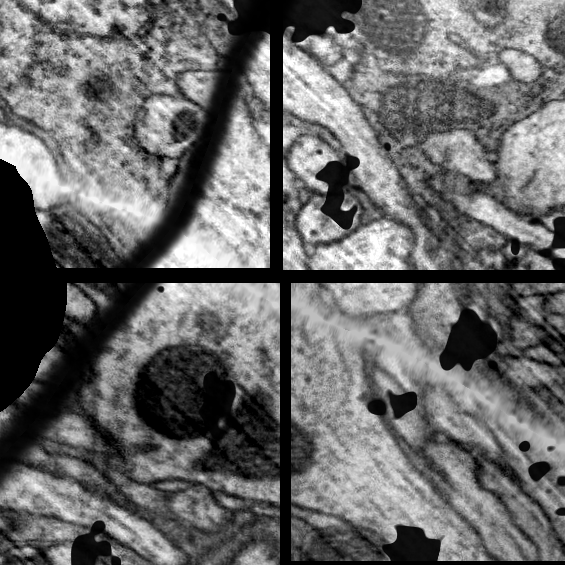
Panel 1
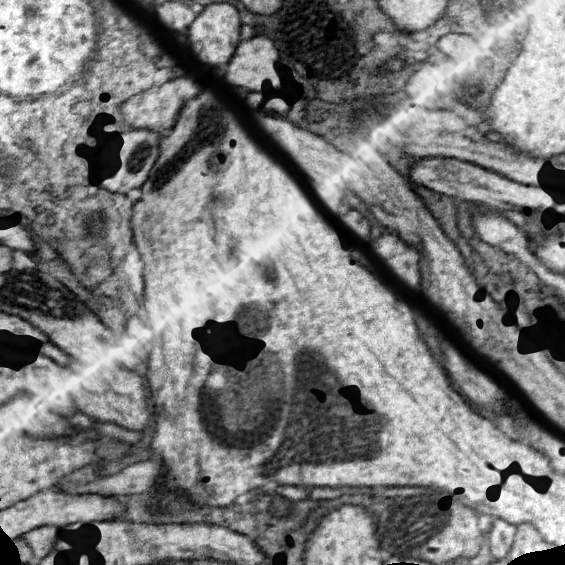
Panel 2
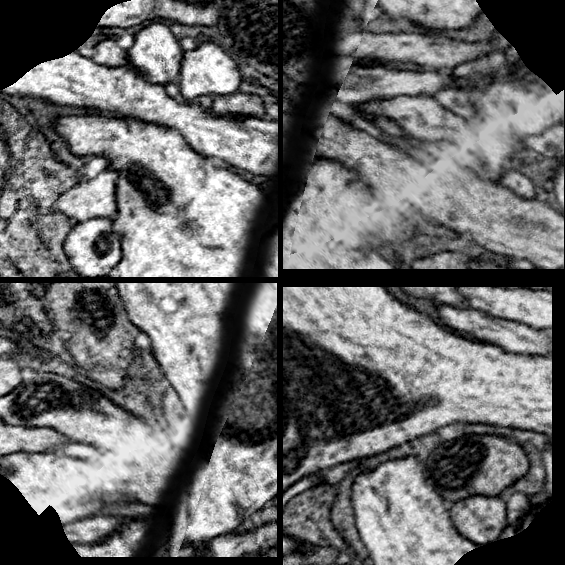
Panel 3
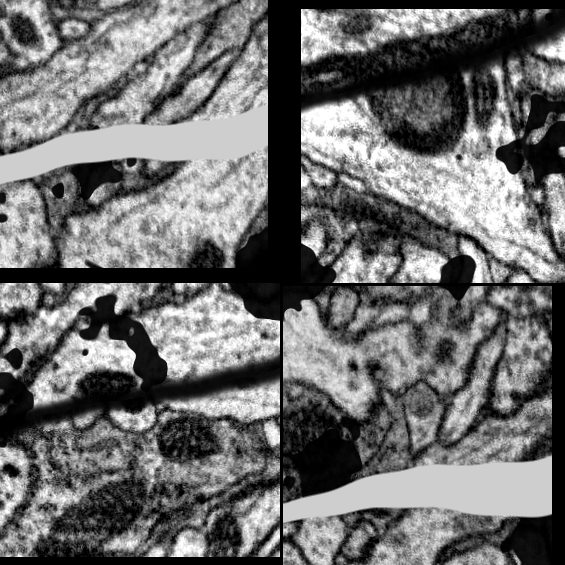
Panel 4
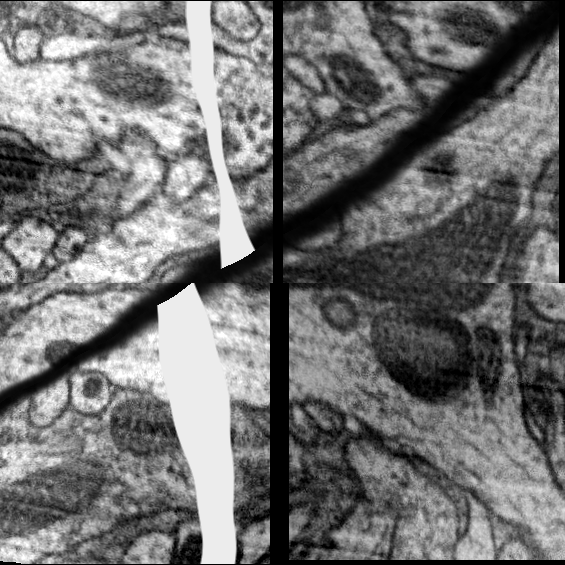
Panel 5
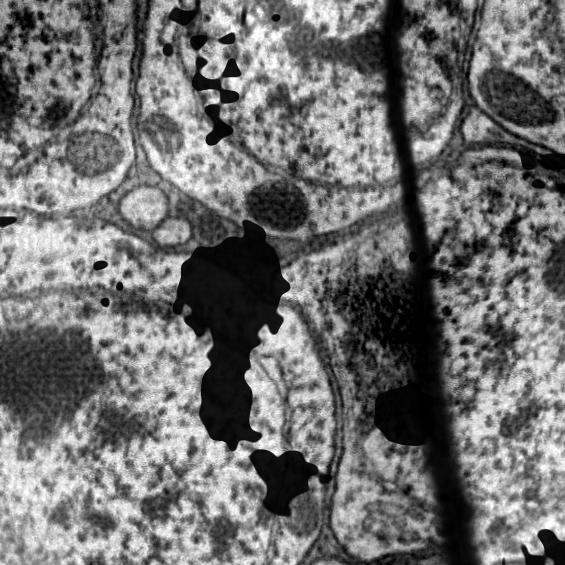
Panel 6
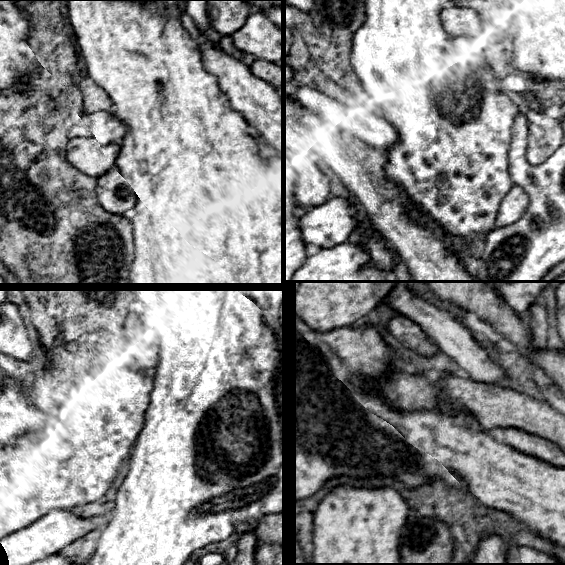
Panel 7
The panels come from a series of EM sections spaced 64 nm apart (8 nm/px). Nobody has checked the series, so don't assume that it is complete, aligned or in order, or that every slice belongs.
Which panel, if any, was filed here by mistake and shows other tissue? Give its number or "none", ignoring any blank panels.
6

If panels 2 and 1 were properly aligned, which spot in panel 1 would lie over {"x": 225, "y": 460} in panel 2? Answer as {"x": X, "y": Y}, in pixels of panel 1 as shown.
{"x": 145, "y": 444}

